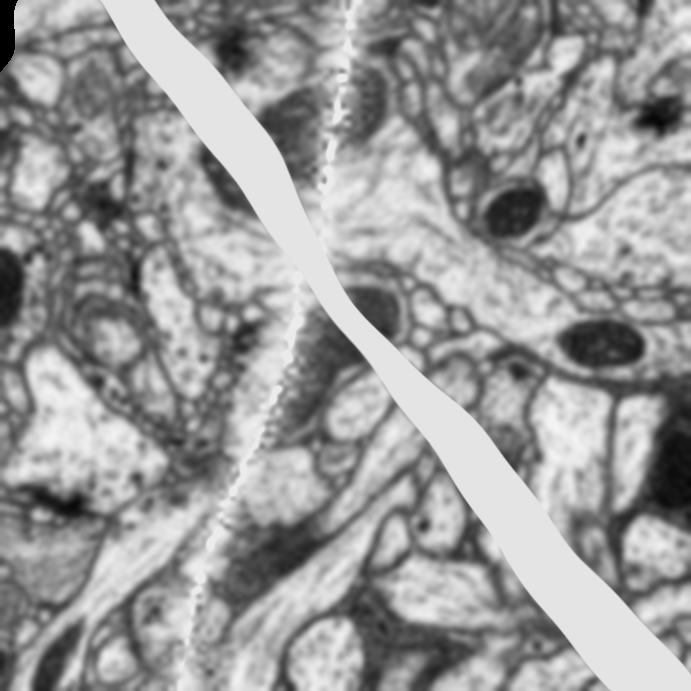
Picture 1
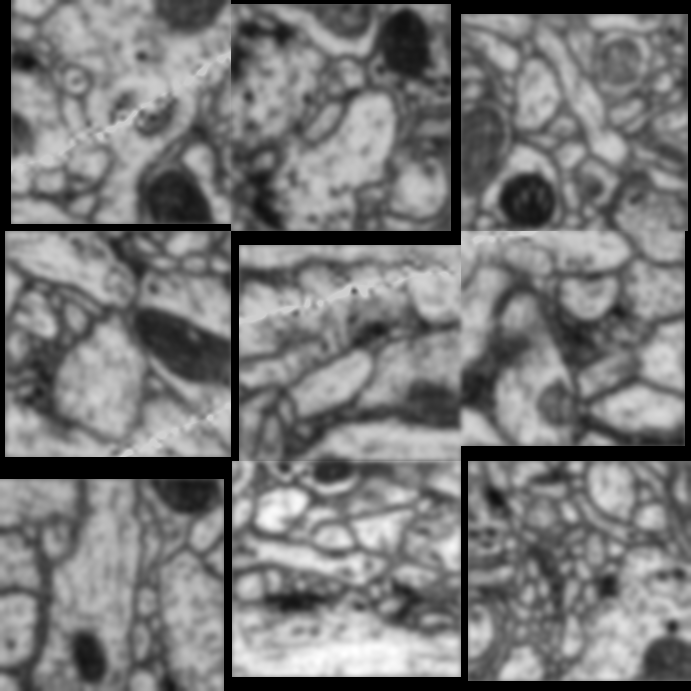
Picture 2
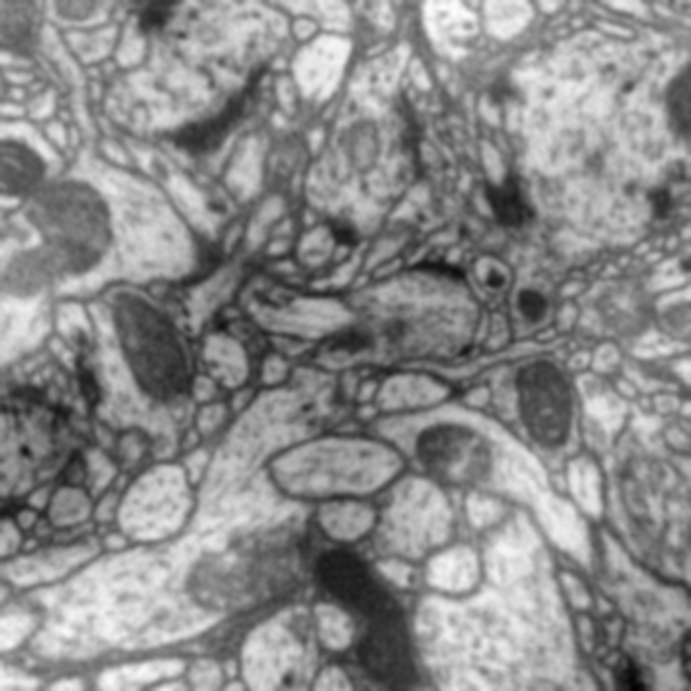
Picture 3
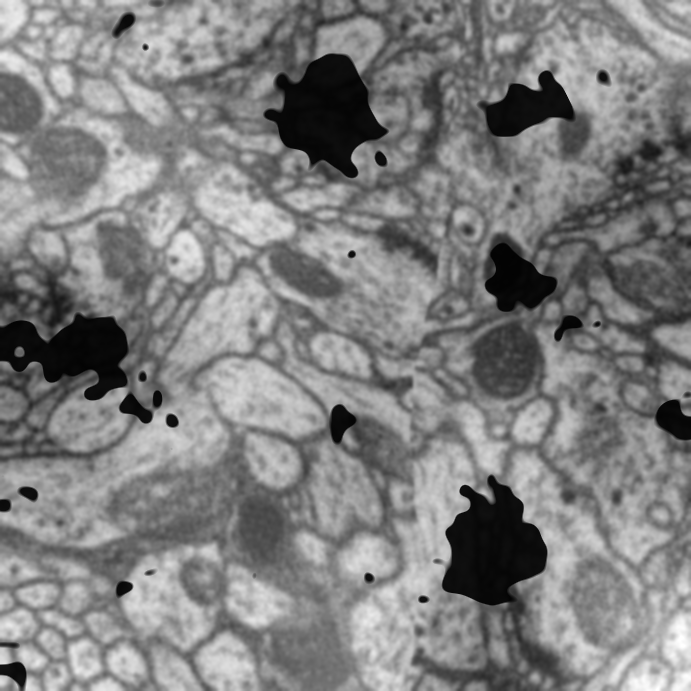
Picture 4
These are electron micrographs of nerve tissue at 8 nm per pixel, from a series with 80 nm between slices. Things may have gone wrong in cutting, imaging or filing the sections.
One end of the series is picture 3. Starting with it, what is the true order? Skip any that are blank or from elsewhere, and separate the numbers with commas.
3, 4, 2, 1

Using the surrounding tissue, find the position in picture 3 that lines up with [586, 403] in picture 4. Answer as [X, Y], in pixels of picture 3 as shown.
[628, 452]

